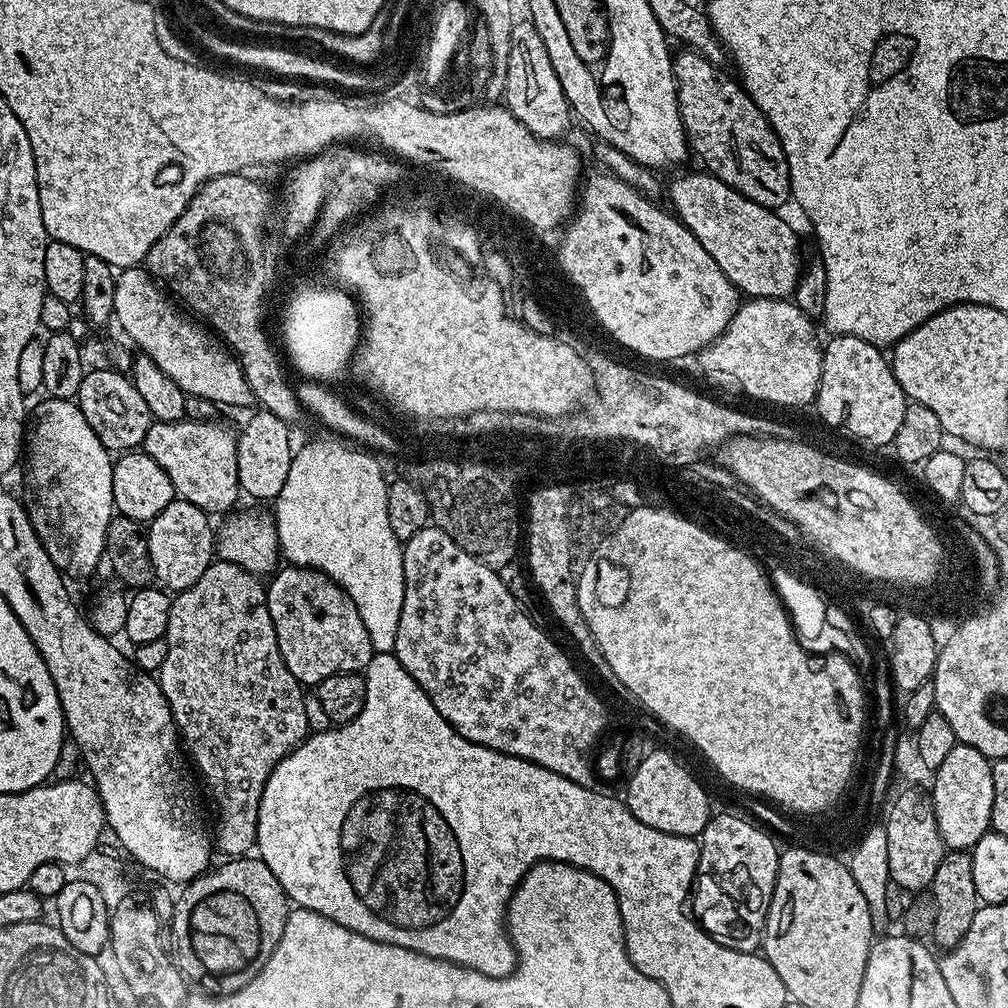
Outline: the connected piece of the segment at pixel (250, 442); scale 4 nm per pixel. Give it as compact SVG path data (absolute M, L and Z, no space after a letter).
M259 409L239 429L236 441L235 461L238 464L238 480L241 491L258 500L273 501L280 496L290 472L294 455L294 443L290 438L291 427L276 414Z

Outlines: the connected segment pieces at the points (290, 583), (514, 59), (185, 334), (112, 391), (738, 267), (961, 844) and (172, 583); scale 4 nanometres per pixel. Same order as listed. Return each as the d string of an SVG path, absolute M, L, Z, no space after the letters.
M282 568L271 577L272 581L267 581L266 591L278 650L282 650L290 674L301 685L315 686L330 674L367 668L374 655L370 634L366 634L362 614L358 614L348 591L316 568Z
M517 22L510 34L510 58L502 100L514 118L539 140L559 141L568 123L574 120L562 82L558 82L558 74L554 74L554 62L550 62L550 54L546 54L546 42L542 42L538 30L530 22Z
M143 267L123 269L116 277L115 323L124 327L125 334L140 347L143 355L158 364L162 374L170 374L188 396L201 396L217 406L229 404L232 408L244 408L251 405L252 391L240 369L240 361L211 331L201 327L195 319L187 320L171 302L161 285Z
M108 366L96 368L93 372L92 369L85 371L78 403L94 434L98 434L100 441L112 454L139 449L146 438L146 430L154 422L150 406L146 406L146 398L138 394L131 379L123 371L113 370Z
M707 171L688 172L680 176L668 188L668 196L672 199L671 207L675 215L702 242L706 254L718 262L718 270L726 274L726 278L736 287L737 292L748 298L761 300L782 300L791 297L800 281L802 263L800 264L800 240L796 232L783 220L779 211L763 208L750 198L743 197L738 190L731 189L718 177L709 175Z
M956 743L942 766L934 769L930 795L940 837L948 850L970 850L990 830L994 806L993 761L987 760L974 746Z
M173 498L147 525L148 553L152 563L153 577L165 589L173 593L183 588L194 586L214 559L214 524L210 521L209 513L203 512L198 506L179 498Z

